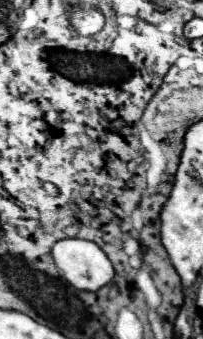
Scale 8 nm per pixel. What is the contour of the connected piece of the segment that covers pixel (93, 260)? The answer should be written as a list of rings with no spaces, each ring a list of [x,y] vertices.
[[[59,240],[55,242],[51,254],[59,274],[77,290],[99,290],[111,282],[115,274],[105,252],[89,240]]]

